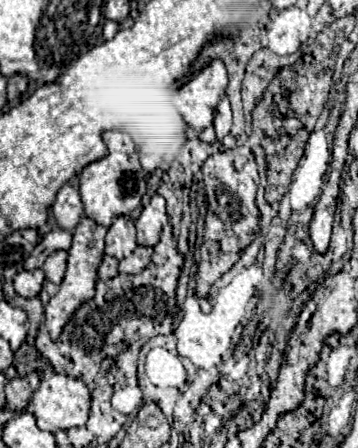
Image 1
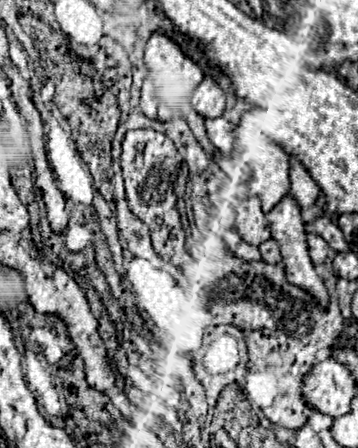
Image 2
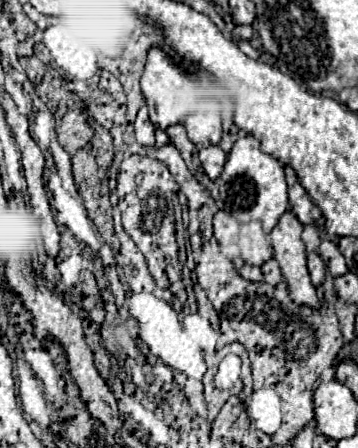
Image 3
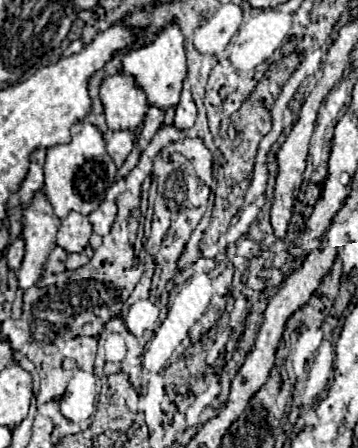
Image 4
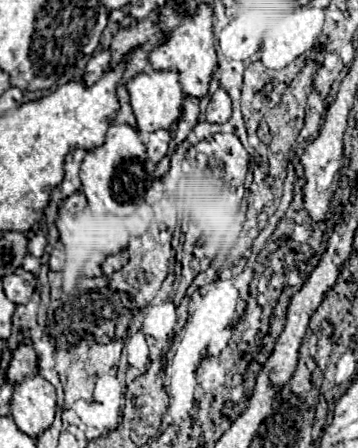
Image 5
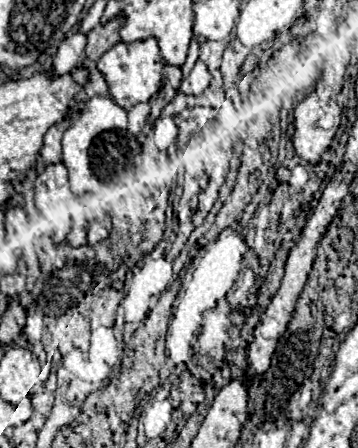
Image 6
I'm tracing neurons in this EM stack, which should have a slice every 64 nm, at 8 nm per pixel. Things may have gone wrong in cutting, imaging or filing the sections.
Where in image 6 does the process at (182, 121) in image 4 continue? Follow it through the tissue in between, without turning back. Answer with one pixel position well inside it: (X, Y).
(200, 79)

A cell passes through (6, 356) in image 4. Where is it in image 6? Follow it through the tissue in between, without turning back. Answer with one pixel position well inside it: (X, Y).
(9, 330)

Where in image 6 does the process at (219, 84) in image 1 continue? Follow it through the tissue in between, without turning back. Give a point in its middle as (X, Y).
(158, 1)

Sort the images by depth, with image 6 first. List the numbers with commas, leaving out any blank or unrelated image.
6, 5, 4, 3, 2, 1

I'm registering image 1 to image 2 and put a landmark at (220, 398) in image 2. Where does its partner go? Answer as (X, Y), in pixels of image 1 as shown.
(161, 406)

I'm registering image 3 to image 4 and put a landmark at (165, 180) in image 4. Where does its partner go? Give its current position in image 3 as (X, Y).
(165, 190)

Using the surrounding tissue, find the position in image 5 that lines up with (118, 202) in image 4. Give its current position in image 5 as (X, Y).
(156, 206)

